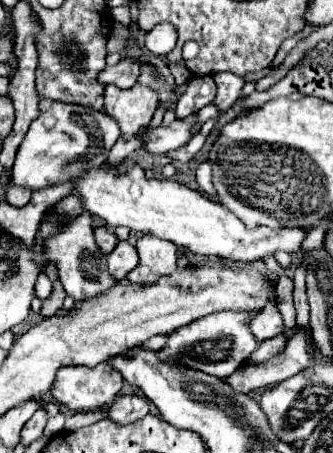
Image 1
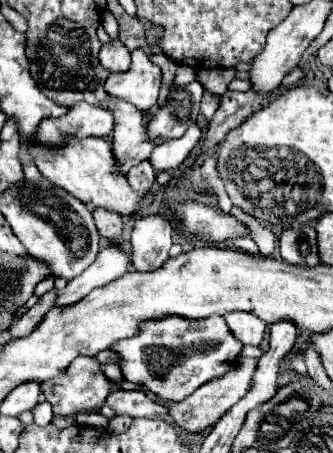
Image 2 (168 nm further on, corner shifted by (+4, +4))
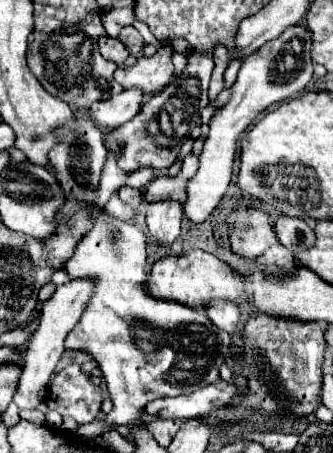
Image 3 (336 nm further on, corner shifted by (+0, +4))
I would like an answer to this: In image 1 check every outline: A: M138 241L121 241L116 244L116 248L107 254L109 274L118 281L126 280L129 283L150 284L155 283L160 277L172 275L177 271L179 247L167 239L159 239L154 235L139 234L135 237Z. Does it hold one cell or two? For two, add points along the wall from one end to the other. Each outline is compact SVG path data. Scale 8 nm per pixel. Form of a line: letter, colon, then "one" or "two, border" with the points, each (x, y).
A: two, border (133, 242), (138, 261), (127, 273), (126, 279)

